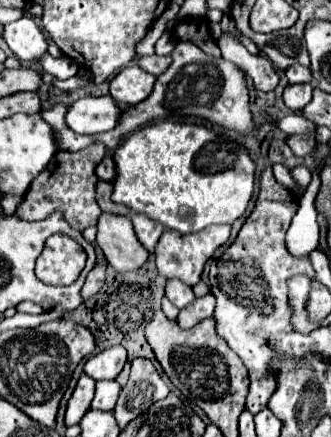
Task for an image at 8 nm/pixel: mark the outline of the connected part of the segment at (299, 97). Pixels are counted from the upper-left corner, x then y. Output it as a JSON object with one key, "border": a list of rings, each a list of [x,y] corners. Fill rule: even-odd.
{"border":[[[288,85],[284,89],[284,103],[290,107],[294,113],[300,113],[310,101],[312,101],[312,85]]]}

